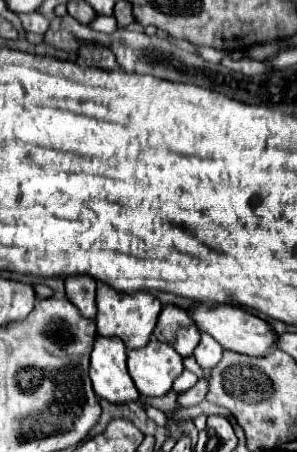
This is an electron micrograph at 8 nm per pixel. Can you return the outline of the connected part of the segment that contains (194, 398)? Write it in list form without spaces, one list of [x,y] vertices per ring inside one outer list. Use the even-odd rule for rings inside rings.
[[[211,370],[205,372],[205,376],[199,378],[199,382],[197,382],[191,390],[179,394],[179,396],[177,396],[177,404],[179,404],[179,406],[197,406],[197,404],[205,398],[205,394],[207,394],[209,376],[211,376]]]

